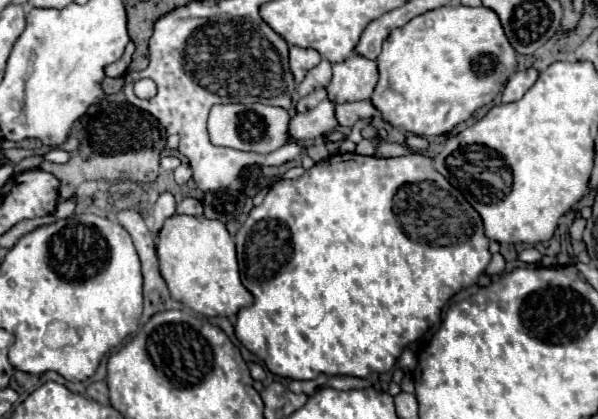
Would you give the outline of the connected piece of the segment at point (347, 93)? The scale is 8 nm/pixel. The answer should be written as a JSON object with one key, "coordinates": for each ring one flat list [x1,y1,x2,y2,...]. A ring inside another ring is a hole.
{"coordinates":[[352,53,346,61,332,65,332,81,328,85,328,97,334,103,370,99,378,81,376,61]]}

